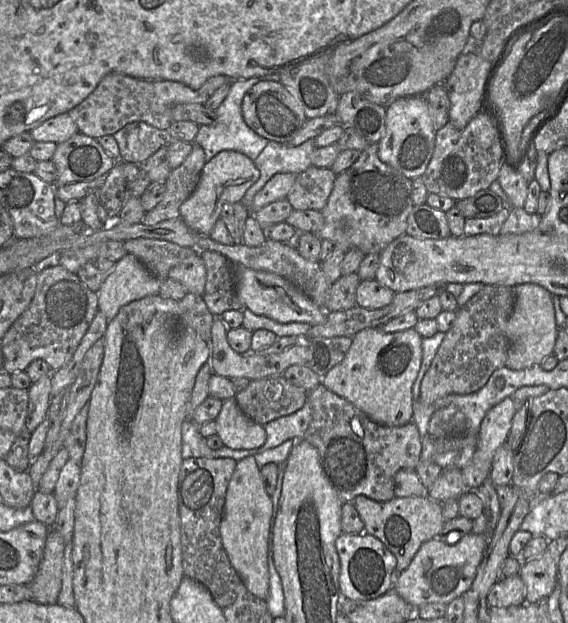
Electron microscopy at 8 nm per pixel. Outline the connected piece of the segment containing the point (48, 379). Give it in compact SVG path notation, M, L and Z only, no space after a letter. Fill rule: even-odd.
M52 373L43 375L29 387L28 413L26 417L26 431L32 434L47 417L52 388Z

